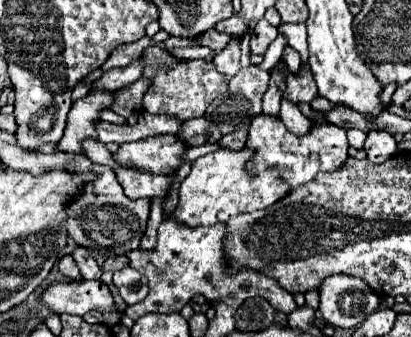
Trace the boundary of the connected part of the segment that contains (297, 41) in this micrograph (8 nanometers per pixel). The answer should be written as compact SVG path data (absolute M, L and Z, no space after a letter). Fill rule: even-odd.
M280 23L277 29L285 35L288 45L300 54L302 64L307 64L309 52L307 44L307 28L305 23Z

